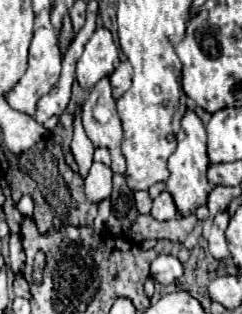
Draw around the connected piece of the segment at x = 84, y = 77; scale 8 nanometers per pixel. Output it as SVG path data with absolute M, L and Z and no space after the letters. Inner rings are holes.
M96 27L88 43L84 45L84 53L76 65L78 83L88 89L98 79L110 75L118 63L118 47L114 45L112 33L106 27Z

